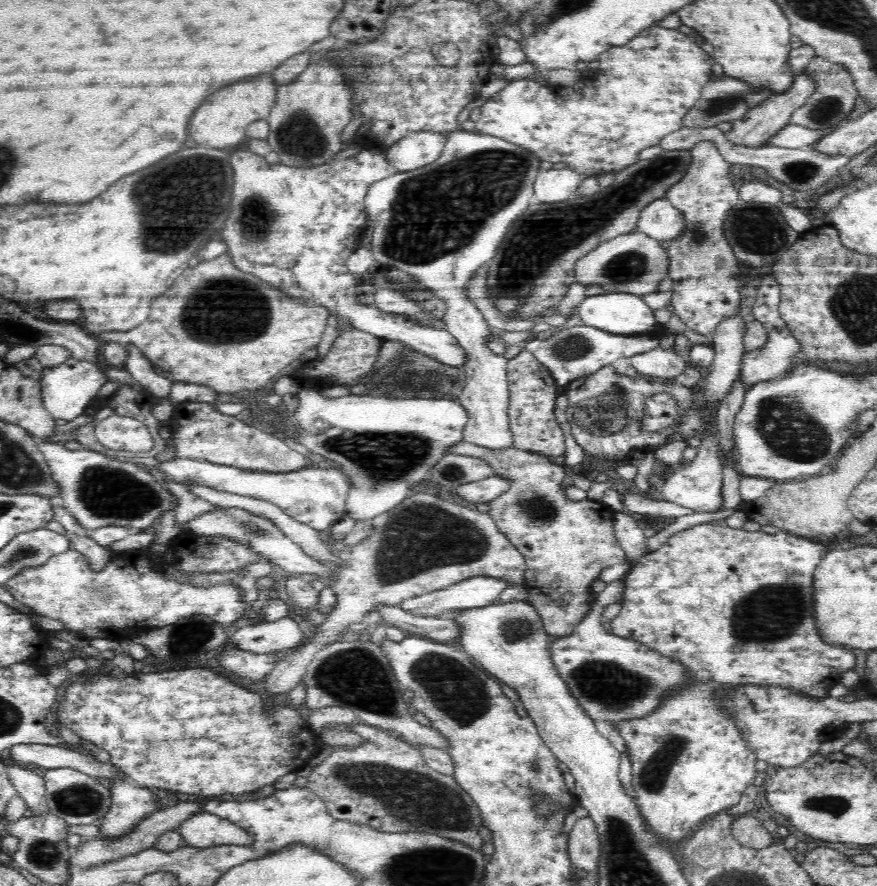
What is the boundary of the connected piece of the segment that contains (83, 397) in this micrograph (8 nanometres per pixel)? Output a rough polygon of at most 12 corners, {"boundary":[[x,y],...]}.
{"boundary":[[70,357],[42,369],[45,410],[70,421],[107,383],[90,362]]}

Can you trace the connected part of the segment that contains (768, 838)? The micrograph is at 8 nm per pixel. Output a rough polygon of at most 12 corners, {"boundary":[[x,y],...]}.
{"boundary":[[733,817],[731,833],[741,846],[768,848],[777,838],[762,818]]}

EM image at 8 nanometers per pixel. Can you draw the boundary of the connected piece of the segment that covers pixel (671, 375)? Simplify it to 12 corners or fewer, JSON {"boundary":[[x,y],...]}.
{"boundary":[[673,349],[630,357],[649,377],[674,379],[686,361]]}

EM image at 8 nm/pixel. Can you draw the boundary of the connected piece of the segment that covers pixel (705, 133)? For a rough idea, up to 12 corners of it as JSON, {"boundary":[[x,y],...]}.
{"boundary":[[714,128],[664,136],[663,150],[710,140],[731,164],[760,167],[808,194],[840,175],[853,156],[816,149],[746,147]]}

